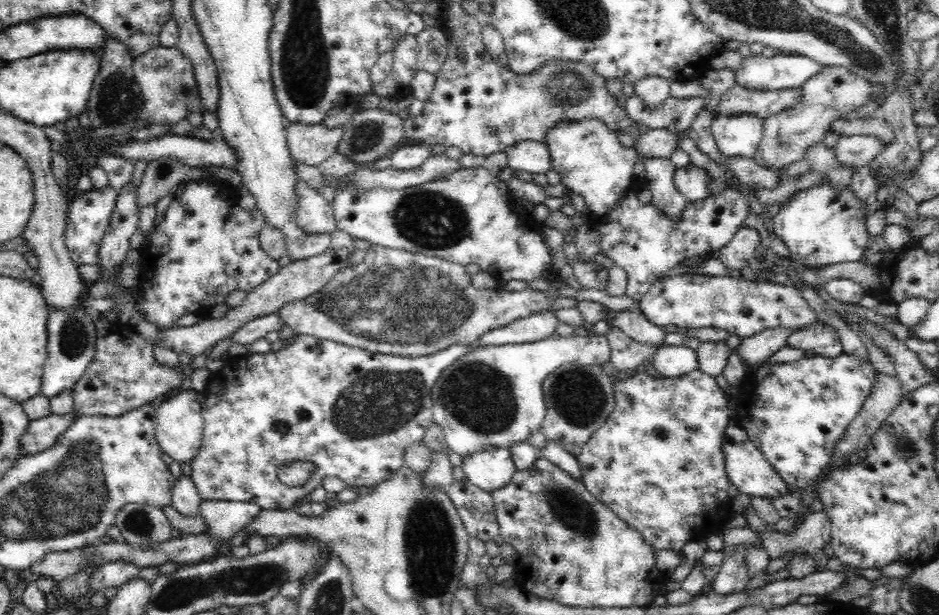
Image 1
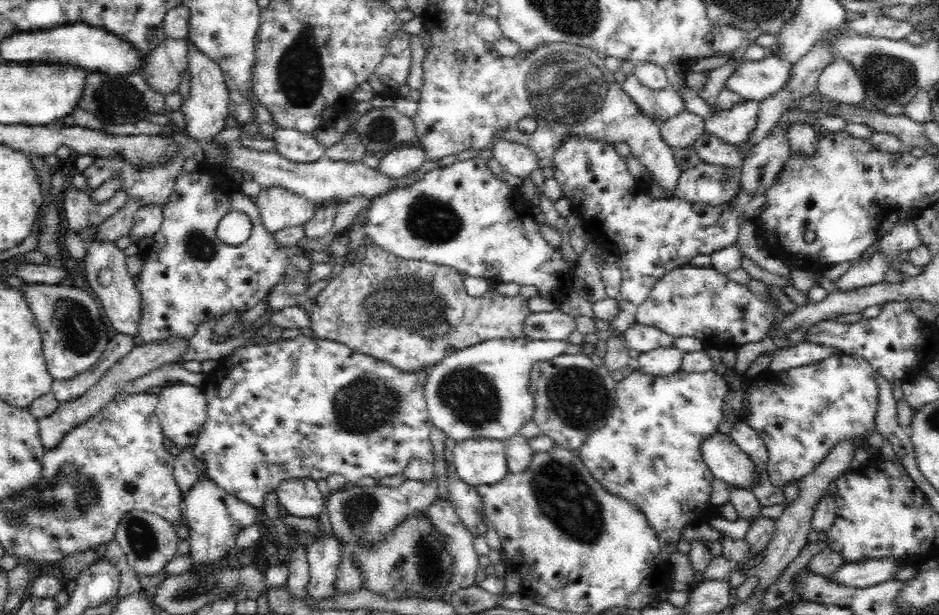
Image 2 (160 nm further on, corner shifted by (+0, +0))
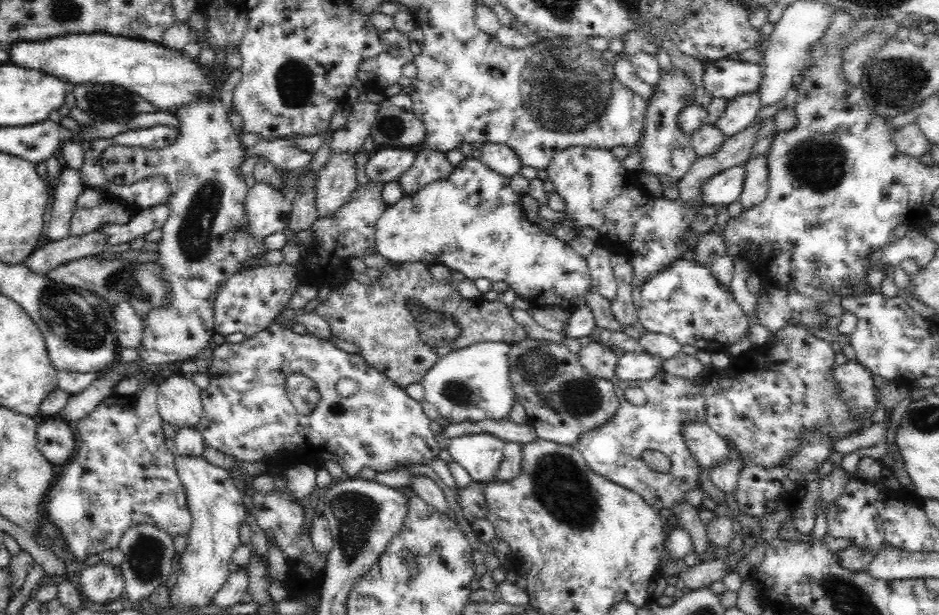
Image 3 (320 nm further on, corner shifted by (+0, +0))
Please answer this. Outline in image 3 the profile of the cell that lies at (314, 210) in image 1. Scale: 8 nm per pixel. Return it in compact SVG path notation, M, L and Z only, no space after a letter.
M256 182L249 188L244 202L248 237L263 239L274 232L282 232L289 224L293 201L282 197L280 190Z

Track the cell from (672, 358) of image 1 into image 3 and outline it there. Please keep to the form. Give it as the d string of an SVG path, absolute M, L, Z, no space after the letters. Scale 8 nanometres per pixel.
M618 352L614 375L619 381L650 380L663 360L649 353Z

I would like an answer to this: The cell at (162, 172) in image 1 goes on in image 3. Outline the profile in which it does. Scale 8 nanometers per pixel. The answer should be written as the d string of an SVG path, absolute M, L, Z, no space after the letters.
M100 231L82 236L68 235L60 240L46 240L34 249L24 265L38 276L47 274L60 265L86 256L101 254L106 249L106 241Z

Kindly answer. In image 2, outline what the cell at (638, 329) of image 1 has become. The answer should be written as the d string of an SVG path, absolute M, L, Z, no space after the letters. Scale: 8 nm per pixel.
M636 322L625 330L625 340L629 348L634 348L638 352L676 347L673 336L656 327L644 326Z

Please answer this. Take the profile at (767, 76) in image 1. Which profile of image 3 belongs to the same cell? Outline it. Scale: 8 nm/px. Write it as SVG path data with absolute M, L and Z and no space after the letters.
M729 57L704 61L702 85L706 93L727 101L736 96L755 93L761 80L760 64L732 60Z

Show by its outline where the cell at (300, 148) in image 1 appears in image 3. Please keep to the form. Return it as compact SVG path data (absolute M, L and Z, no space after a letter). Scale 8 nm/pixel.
M288 138L259 141L255 146L247 149L247 156L259 154L264 156L279 172L300 172L310 164L312 153L307 153L294 147Z

